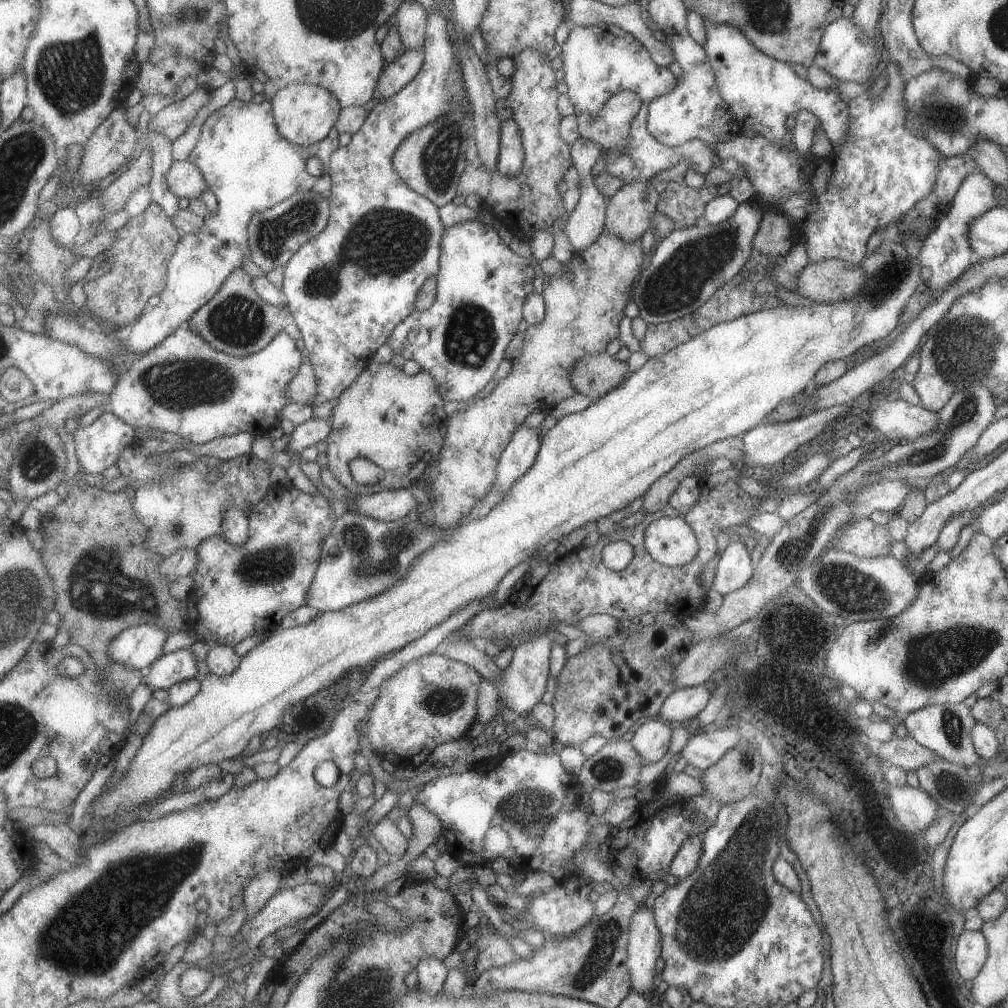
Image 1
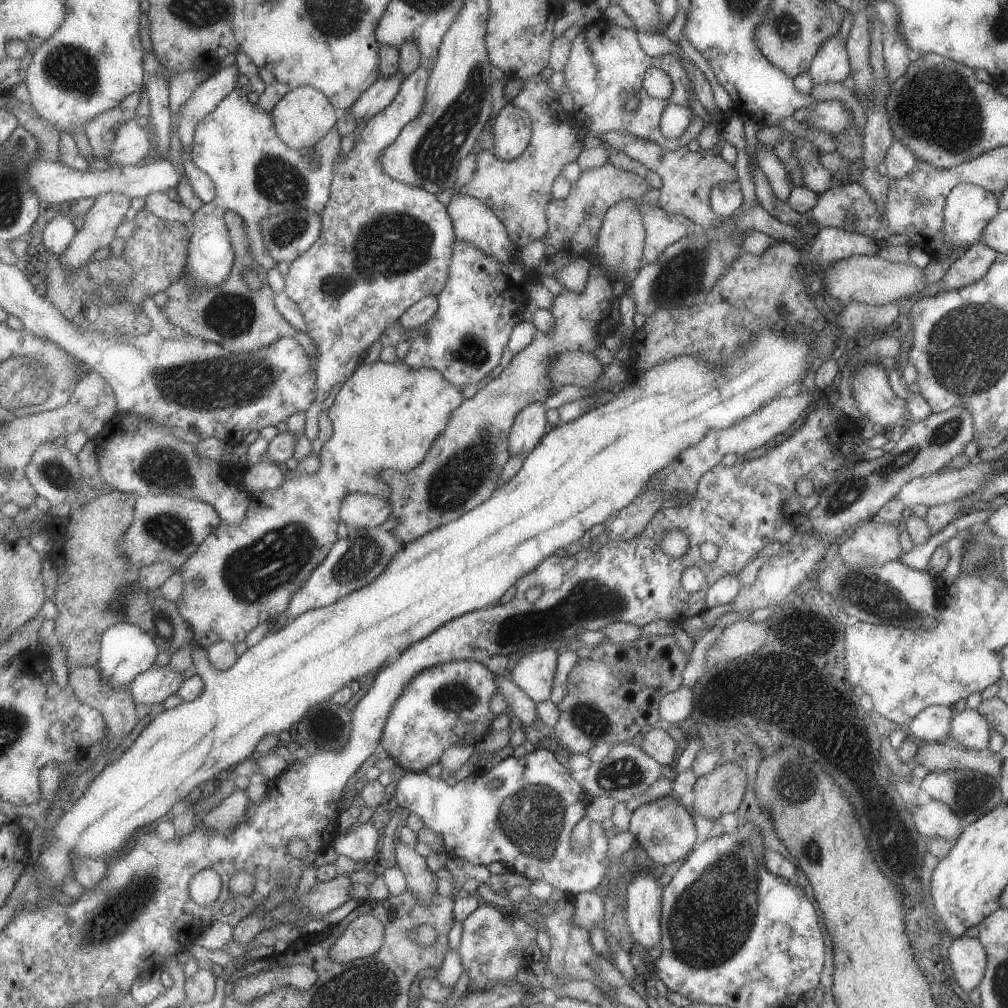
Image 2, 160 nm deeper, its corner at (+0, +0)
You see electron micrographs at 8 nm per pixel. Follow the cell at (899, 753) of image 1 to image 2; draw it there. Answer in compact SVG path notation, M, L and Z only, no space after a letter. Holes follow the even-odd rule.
M949 741L917 743L918 751L914 762L933 771L969 769L993 778L999 778L1003 758L989 748L973 750L955 745Z

